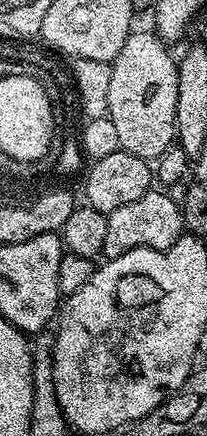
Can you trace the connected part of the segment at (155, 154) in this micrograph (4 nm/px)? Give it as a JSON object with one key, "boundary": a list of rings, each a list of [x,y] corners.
{"boundary":[[[132,29],[131,35],[121,44],[121,52],[110,62],[109,108],[107,117],[113,120],[117,128],[117,140],[122,149],[133,156],[158,160],[176,141],[175,113],[177,112],[177,76],[179,68],[176,55],[170,54],[168,43],[162,42],[159,35],[150,29]]]}

